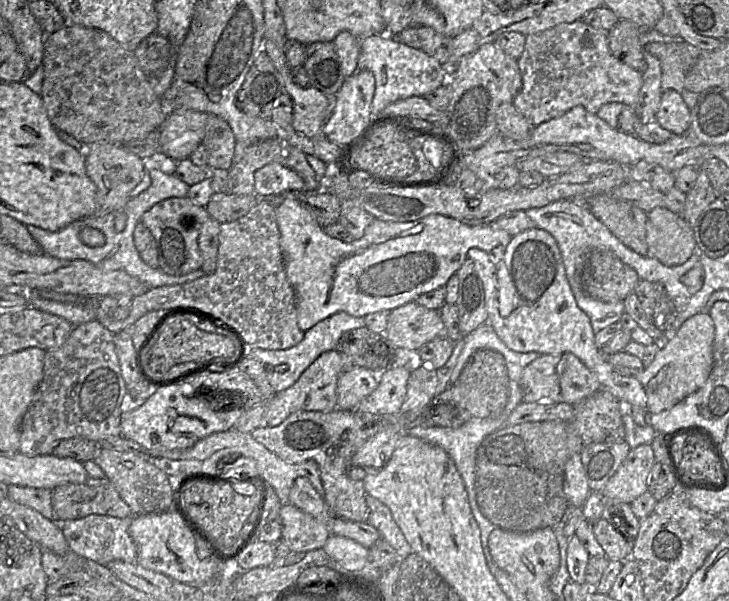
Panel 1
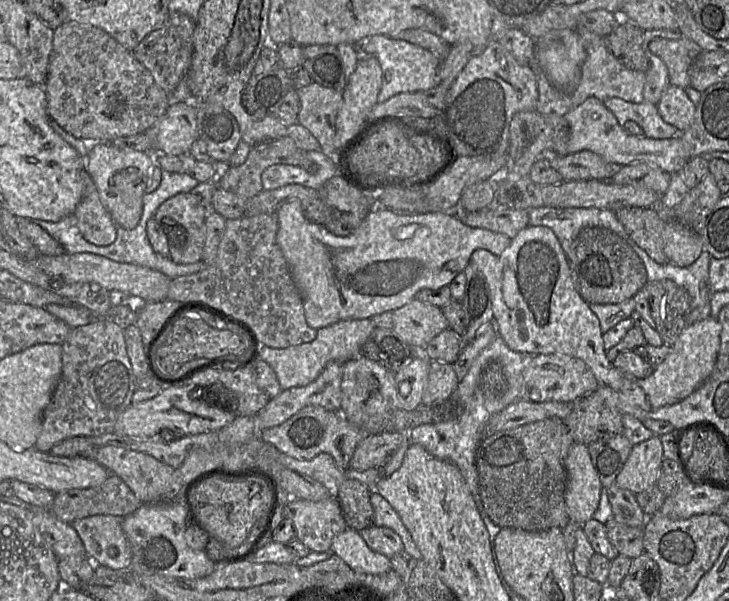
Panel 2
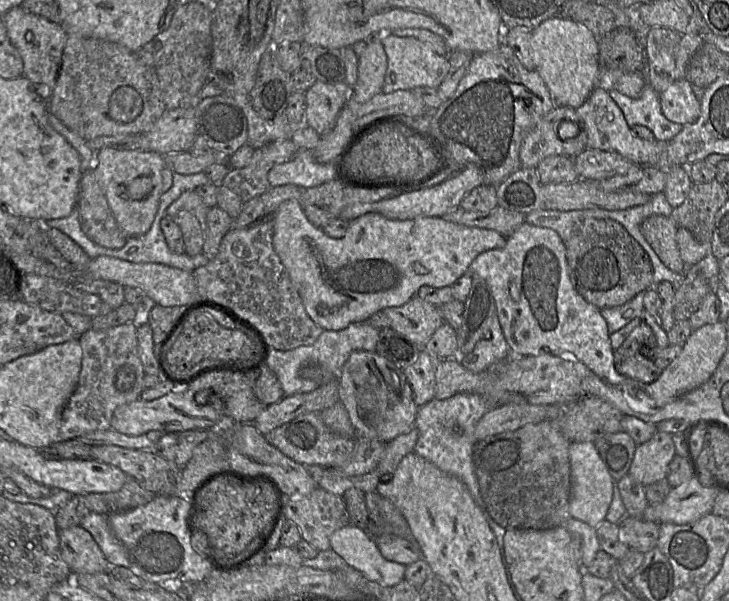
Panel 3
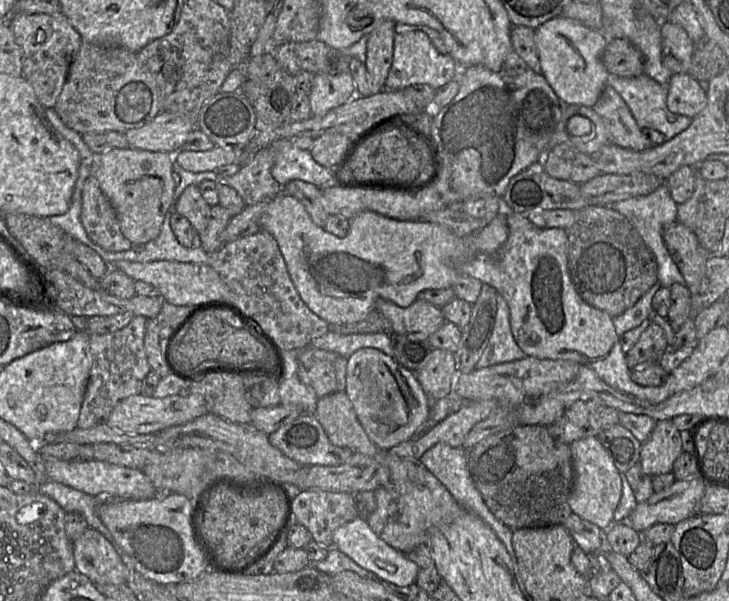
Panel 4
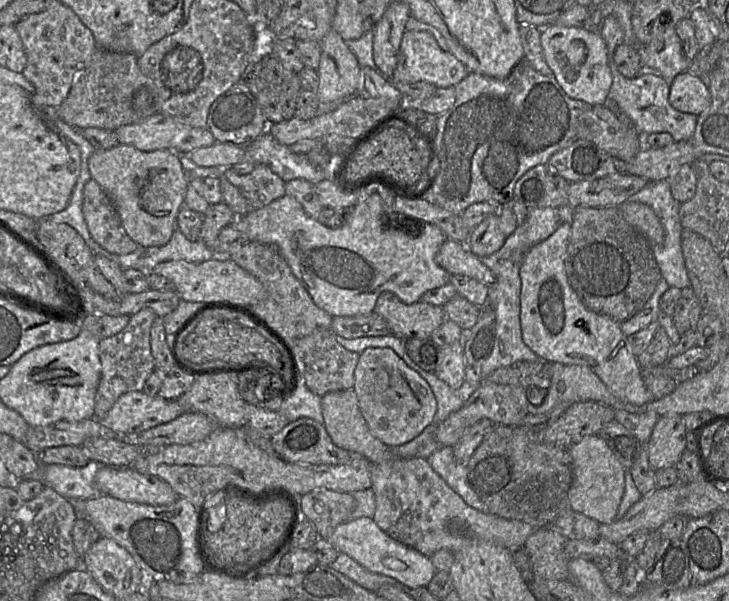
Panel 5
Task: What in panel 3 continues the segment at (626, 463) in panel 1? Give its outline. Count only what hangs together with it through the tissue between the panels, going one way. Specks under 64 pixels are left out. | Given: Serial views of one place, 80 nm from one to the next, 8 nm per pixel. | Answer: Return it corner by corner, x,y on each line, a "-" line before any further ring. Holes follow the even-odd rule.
657,430
646,442
637,445
628,475
647,486
666,477
671,460
676,455
672,434

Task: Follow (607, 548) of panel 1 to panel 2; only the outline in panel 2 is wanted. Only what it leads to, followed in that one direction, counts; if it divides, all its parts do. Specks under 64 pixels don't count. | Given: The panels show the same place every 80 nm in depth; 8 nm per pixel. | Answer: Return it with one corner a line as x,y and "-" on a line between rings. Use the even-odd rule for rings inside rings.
610,519
605,523
607,537
619,555
631,559
644,552
644,526
632,527

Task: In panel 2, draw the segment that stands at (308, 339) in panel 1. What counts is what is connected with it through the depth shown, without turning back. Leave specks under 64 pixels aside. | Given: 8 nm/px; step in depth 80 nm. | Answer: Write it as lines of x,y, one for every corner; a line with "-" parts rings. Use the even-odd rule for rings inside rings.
369,318
340,320
317,329
317,336
308,343
287,348
272,348
260,345
258,349
259,359
267,362
274,370
282,390
306,386
317,378
329,362
344,363
351,358
361,356
361,348
373,330
374,325

